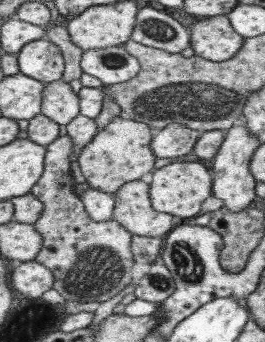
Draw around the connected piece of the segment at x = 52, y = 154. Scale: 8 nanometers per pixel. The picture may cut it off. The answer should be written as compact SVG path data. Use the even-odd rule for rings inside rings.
M66 135L57 137L45 148L42 173L29 191L42 204L40 216L33 225L42 240L34 261L52 272L51 288L65 302L102 303L110 300L126 288L132 278L131 235L113 219L93 222L83 203L74 195L75 182L68 161L72 151L70 138Z

